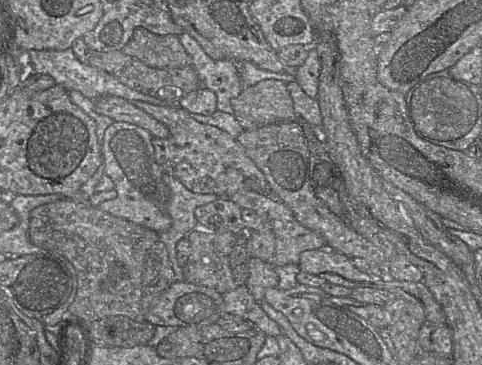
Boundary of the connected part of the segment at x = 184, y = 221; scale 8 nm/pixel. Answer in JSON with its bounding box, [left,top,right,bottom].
[158,173,219,281]

